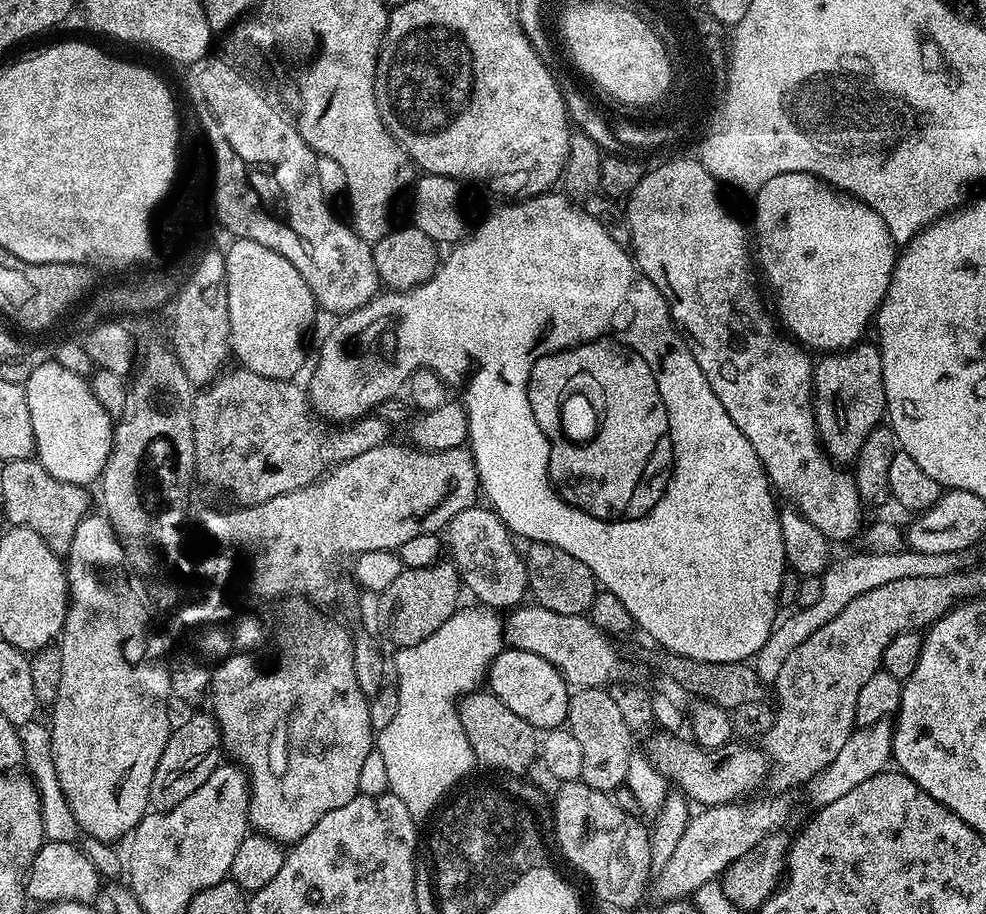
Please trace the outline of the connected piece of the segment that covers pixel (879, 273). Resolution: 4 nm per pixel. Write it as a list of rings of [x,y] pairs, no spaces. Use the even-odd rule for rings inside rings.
[[[787,172],[778,174],[778,178],[770,178],[762,187],[757,188],[754,193],[756,199],[756,236],[754,232],[754,252],[758,257],[758,268],[768,279],[770,287],[776,291],[776,308],[778,320],[781,325],[789,328],[791,339],[805,349],[816,354],[827,354],[830,352],[842,352],[846,348],[853,348],[855,344],[861,343],[865,339],[864,327],[873,323],[876,311],[884,300],[886,290],[890,286],[892,271],[896,268],[896,258],[898,255],[898,245],[893,240],[886,222],[874,210],[870,210],[855,196],[848,195],[847,192],[839,191],[830,184],[824,183],[817,176],[810,172]]]

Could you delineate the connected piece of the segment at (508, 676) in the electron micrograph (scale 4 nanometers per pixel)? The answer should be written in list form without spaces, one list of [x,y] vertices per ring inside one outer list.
[[[511,646],[505,647],[504,651],[499,652],[493,658],[492,664],[488,668],[486,684],[493,694],[502,698],[502,702],[506,702],[506,706],[510,706],[510,710],[514,710],[514,714],[518,714],[518,718],[526,718],[526,722],[530,722],[537,730],[558,728],[567,721],[570,685],[554,665],[539,657],[538,654]]]

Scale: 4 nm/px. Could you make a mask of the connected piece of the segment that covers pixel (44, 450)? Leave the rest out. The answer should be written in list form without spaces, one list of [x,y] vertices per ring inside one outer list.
[[[48,358],[37,364],[24,389],[30,406],[30,422],[34,422],[35,459],[62,482],[95,485],[112,449],[114,417],[102,410],[102,402],[94,398],[91,383]]]

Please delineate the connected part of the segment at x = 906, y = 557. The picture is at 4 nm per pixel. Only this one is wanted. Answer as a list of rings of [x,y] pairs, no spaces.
[[[856,550],[853,556],[844,556],[841,560],[833,559],[824,575],[820,577],[822,595],[818,598],[818,602],[814,602],[814,606],[797,607],[795,611],[788,614],[793,614],[793,616],[788,616],[785,620],[783,617],[773,628],[772,636],[766,638],[762,650],[756,652],[752,665],[761,683],[775,683],[786,658],[790,658],[790,654],[794,654],[794,650],[798,650],[798,646],[802,646],[802,642],[806,642],[806,638],[814,634],[814,630],[822,630],[822,626],[826,626],[830,618],[842,614],[842,610],[850,606],[850,602],[854,602],[854,598],[858,598],[860,594],[866,594],[878,586],[886,586],[888,582],[898,582],[902,578],[926,578],[927,576],[954,574],[969,567],[968,558],[970,558],[968,552],[922,554],[905,550],[898,554],[870,554],[863,550]]]

